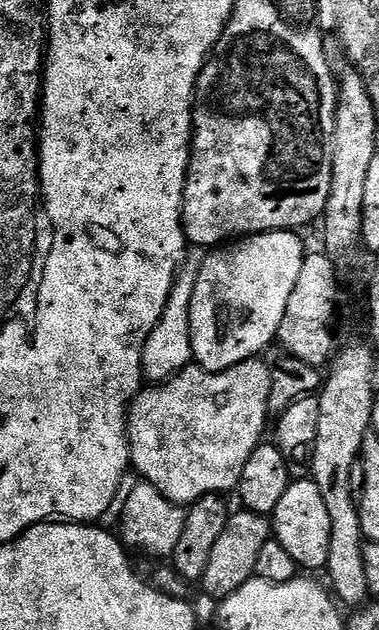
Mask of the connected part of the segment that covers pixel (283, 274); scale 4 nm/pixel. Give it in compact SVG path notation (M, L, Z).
M296 230L292 231L264 231L261 235L250 235L234 242L232 245L222 246L214 250L205 259L205 264L200 264L197 273L197 284L193 287L193 296L191 297L191 309L189 310L189 332L191 332L191 345L193 346L193 358L196 366L203 368L204 371L226 371L235 365L239 365L248 359L258 358L262 353L274 346L278 338L281 322L287 313L287 301L291 301L291 293L295 293L295 285L299 281L299 273L305 264L307 248L305 243L300 239Z

